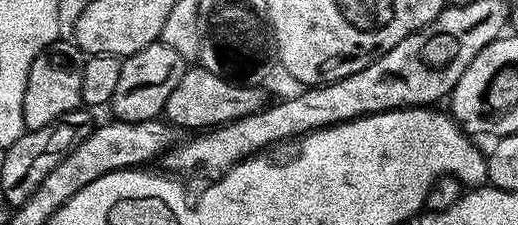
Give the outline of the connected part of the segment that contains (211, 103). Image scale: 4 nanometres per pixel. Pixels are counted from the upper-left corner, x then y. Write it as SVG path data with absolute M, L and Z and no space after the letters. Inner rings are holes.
M194 66L184 73L184 77L180 77L176 89L172 89L166 102L164 115L173 126L179 129L185 129L185 127L213 129L236 121L240 117L248 117L267 106L268 98L266 99L261 86L245 87L229 83L224 81L224 77L216 77L216 73L212 73L207 67Z

